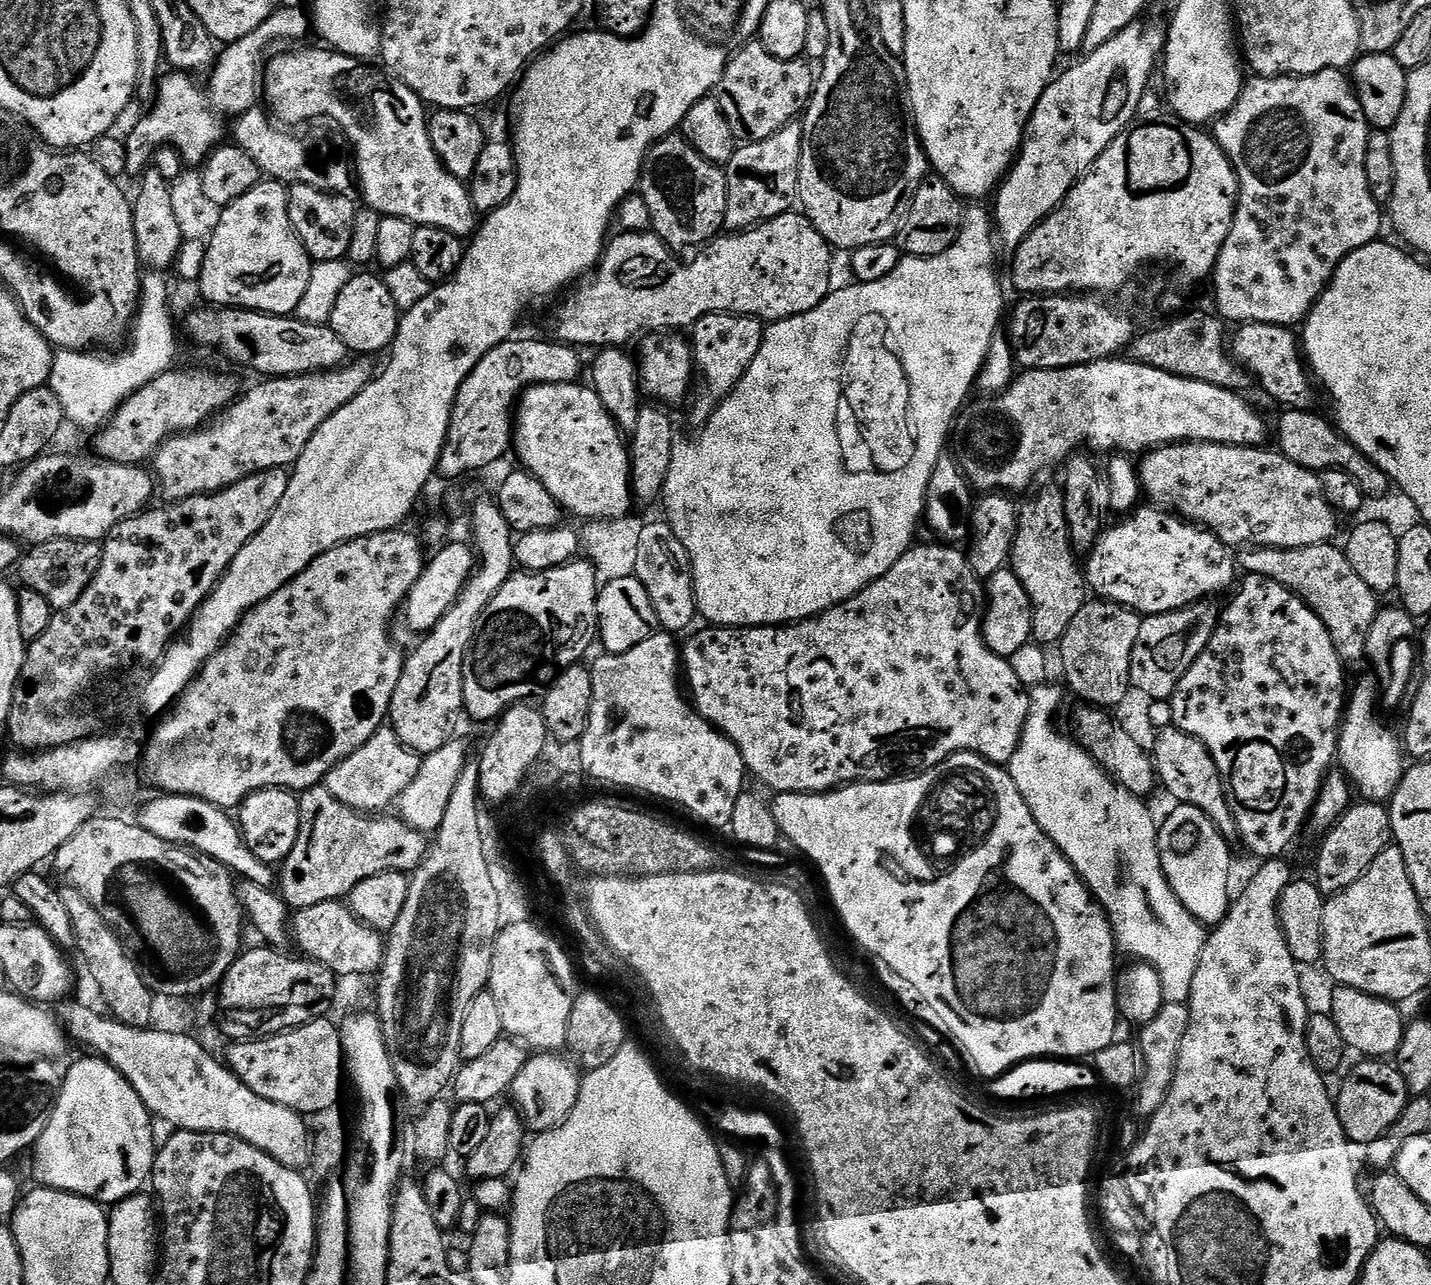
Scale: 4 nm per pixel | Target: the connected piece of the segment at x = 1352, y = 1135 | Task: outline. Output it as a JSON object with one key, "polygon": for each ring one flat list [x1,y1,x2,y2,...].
{"polygon":[[1368,1058,1360,1064,1344,1080,1340,1093,1335,1093,1338,1118,1342,1122,1342,1130,1348,1135,1353,1145,1366,1146,1374,1142,1374,1138,1382,1138,1398,1118,1402,1118,1402,1110,1406,1110,1409,1102,1406,1078,1402,1078,1395,1063,1385,1062,1380,1058]]}

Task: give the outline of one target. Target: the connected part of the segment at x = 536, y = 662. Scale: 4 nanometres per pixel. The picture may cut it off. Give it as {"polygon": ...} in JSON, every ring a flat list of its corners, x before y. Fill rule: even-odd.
{"polygon":[[577,558,571,560,566,566,555,568,549,572,526,572,523,570,513,571,508,577,507,582,494,594,494,598,486,606,484,615,476,629,476,638,474,647,470,652,471,662,465,663,464,666,464,711,470,717,476,720,495,721,504,715,514,704,531,701,531,696,539,697,547,692,555,680,560,676,563,669,569,668,571,664,579,664,586,652,586,648,597,639,598,636,598,597,600,596,601,587,596,584,595,580,596,566,588,558]]}

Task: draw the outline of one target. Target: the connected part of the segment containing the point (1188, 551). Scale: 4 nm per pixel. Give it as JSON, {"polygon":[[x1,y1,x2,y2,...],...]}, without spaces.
{"polygon":[[1144,507,1125,515,1121,524,1111,525,1087,553,1086,584,1099,599,1157,616,1216,598,1212,596,1237,583,1237,557,1216,535,1171,511]]}

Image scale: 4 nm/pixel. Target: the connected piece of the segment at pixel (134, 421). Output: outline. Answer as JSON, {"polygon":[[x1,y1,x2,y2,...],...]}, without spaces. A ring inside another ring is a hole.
{"polygon":[[168,371,154,378,146,386,142,386,133,396,126,398,120,408,116,410,102,428,95,433,95,455,102,460,113,460,119,464,139,464,151,461,156,451,171,436,182,432,194,432,197,428,203,428,217,414,224,411,230,404,235,404,241,395,242,388,236,385,232,376,222,376,218,372,178,372]]}

